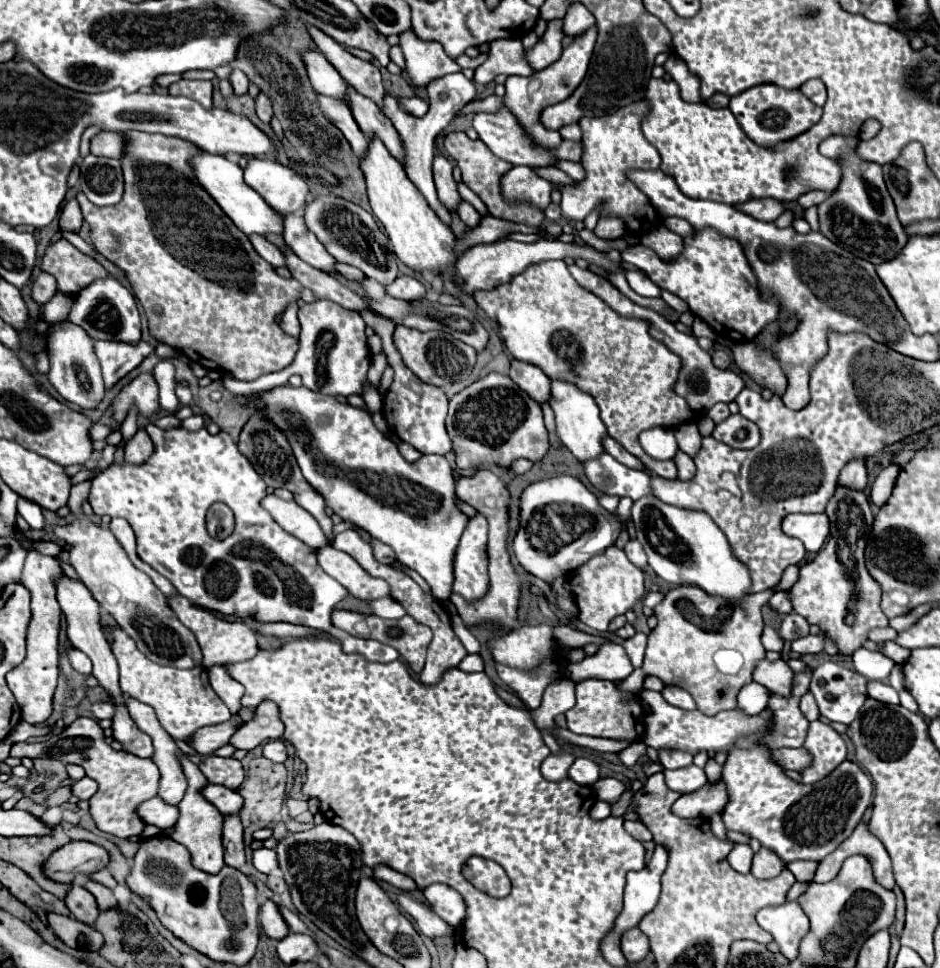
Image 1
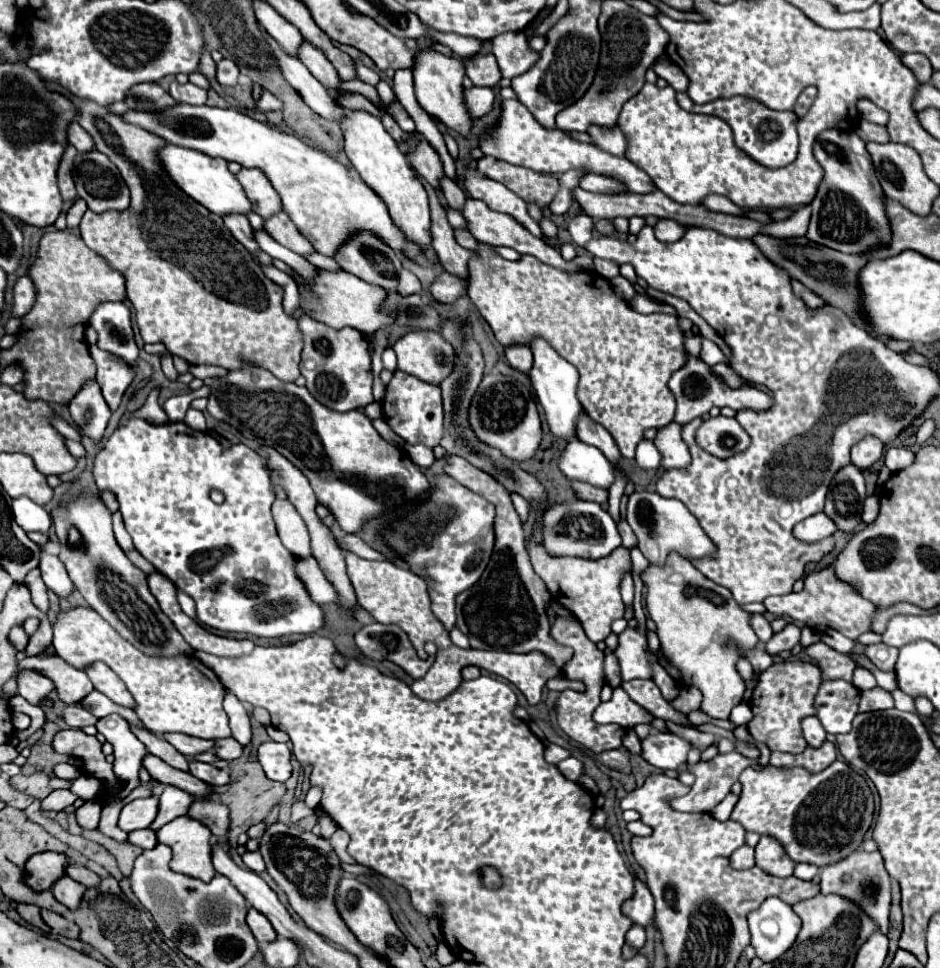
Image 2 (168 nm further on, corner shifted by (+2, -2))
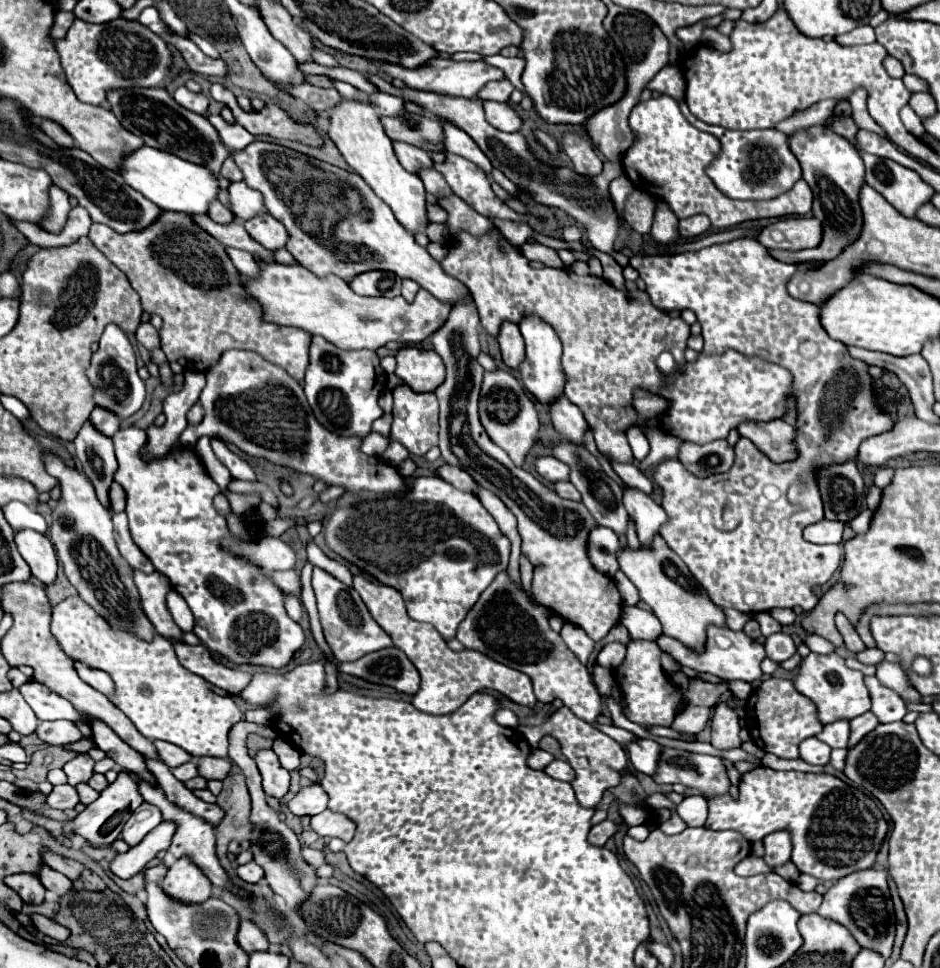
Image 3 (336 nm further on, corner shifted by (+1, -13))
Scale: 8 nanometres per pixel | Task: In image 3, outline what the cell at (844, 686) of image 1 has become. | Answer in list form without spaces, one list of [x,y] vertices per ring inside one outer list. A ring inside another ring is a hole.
[[[838,720],[830,726],[824,726],[824,730],[818,734],[818,740],[826,742],[830,748],[846,748],[848,746],[848,734],[850,734],[848,722]]]

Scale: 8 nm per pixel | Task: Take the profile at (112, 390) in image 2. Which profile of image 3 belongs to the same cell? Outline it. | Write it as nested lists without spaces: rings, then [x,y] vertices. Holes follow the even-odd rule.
[[[94,408],[88,420],[96,426],[96,430],[100,430],[100,434],[104,434],[108,438],[112,438],[118,432],[118,428],[120,428],[118,416],[108,412],[108,410],[102,410],[102,408]]]

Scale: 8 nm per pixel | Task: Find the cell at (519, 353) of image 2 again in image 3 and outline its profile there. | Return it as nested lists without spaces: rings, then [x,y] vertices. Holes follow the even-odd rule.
[[[502,322],[500,334],[498,334],[498,344],[502,350],[502,360],[508,368],[518,370],[520,362],[524,360],[524,338],[518,330],[518,324],[514,322]]]

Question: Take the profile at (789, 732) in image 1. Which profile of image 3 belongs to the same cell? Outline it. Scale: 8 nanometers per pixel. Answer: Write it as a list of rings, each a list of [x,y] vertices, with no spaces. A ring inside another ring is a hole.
[[[766,678],[746,702],[746,728],[750,730],[750,736],[760,750],[780,758],[798,758],[800,742],[820,734],[822,724],[812,700],[796,692],[790,680]]]

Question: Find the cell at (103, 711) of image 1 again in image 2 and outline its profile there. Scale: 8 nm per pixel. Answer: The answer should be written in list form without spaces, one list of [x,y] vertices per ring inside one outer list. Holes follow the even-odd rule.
[[[69,705],[63,713],[63,719],[73,727],[73,729],[81,729],[85,725],[95,725],[97,717],[93,713],[89,713],[85,707],[81,705]]]

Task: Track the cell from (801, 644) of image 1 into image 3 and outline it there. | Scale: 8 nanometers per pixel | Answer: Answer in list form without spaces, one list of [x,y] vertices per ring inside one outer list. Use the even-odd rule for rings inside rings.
[[[808,654],[800,664],[800,670],[794,678],[794,688],[808,696],[818,710],[818,720],[822,724],[832,724],[838,718],[852,720],[870,710],[870,694],[864,686],[864,674],[850,670],[844,664],[844,658],[838,654]]]

